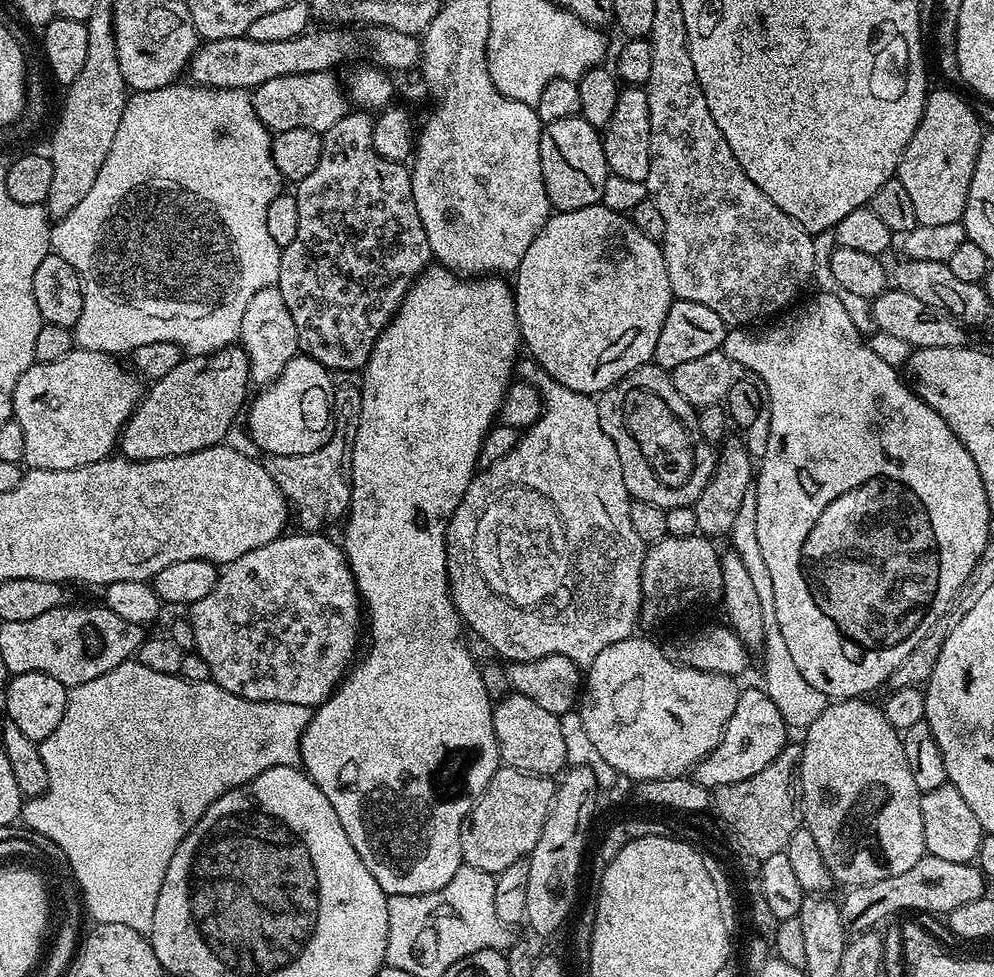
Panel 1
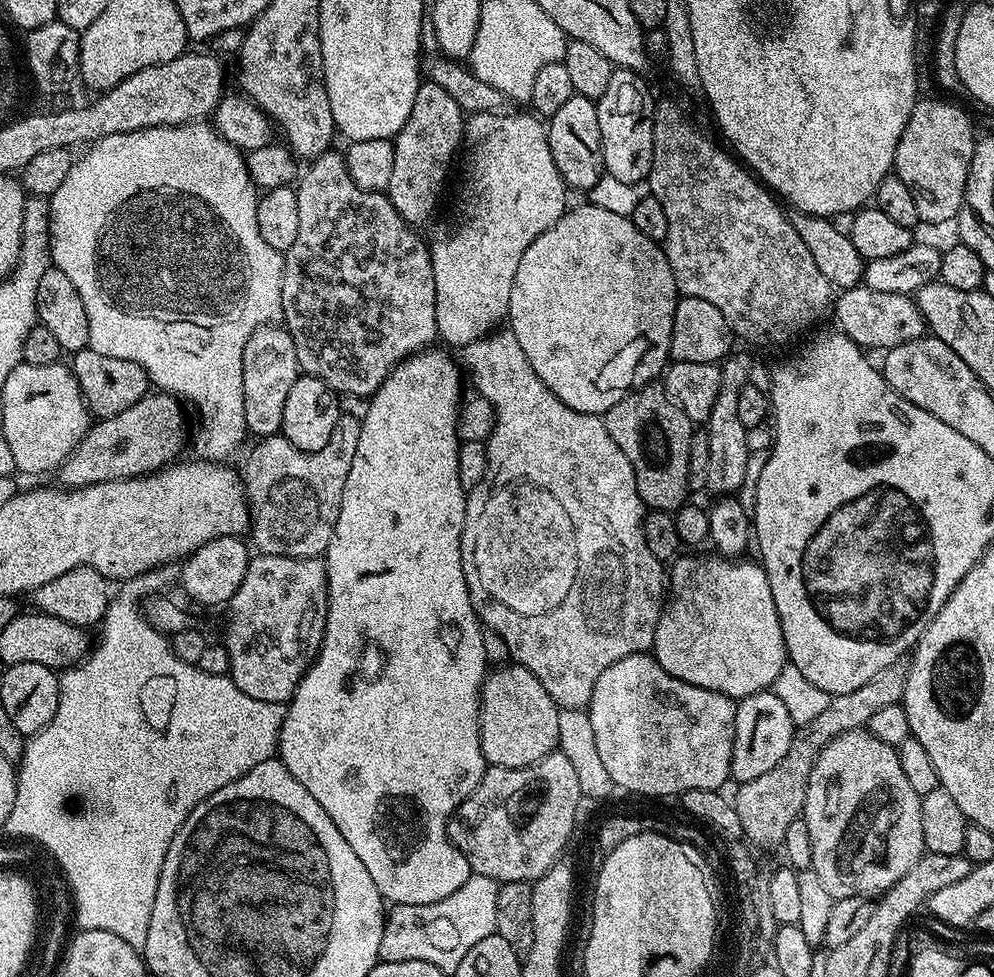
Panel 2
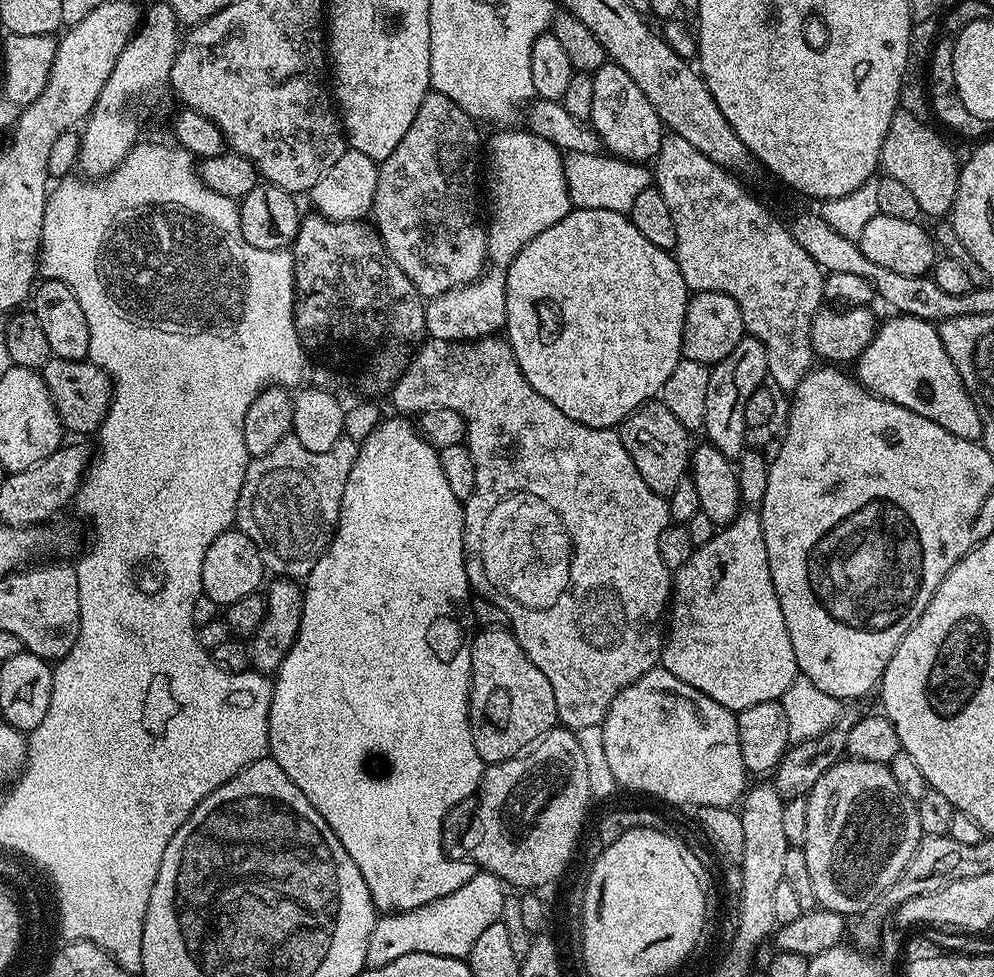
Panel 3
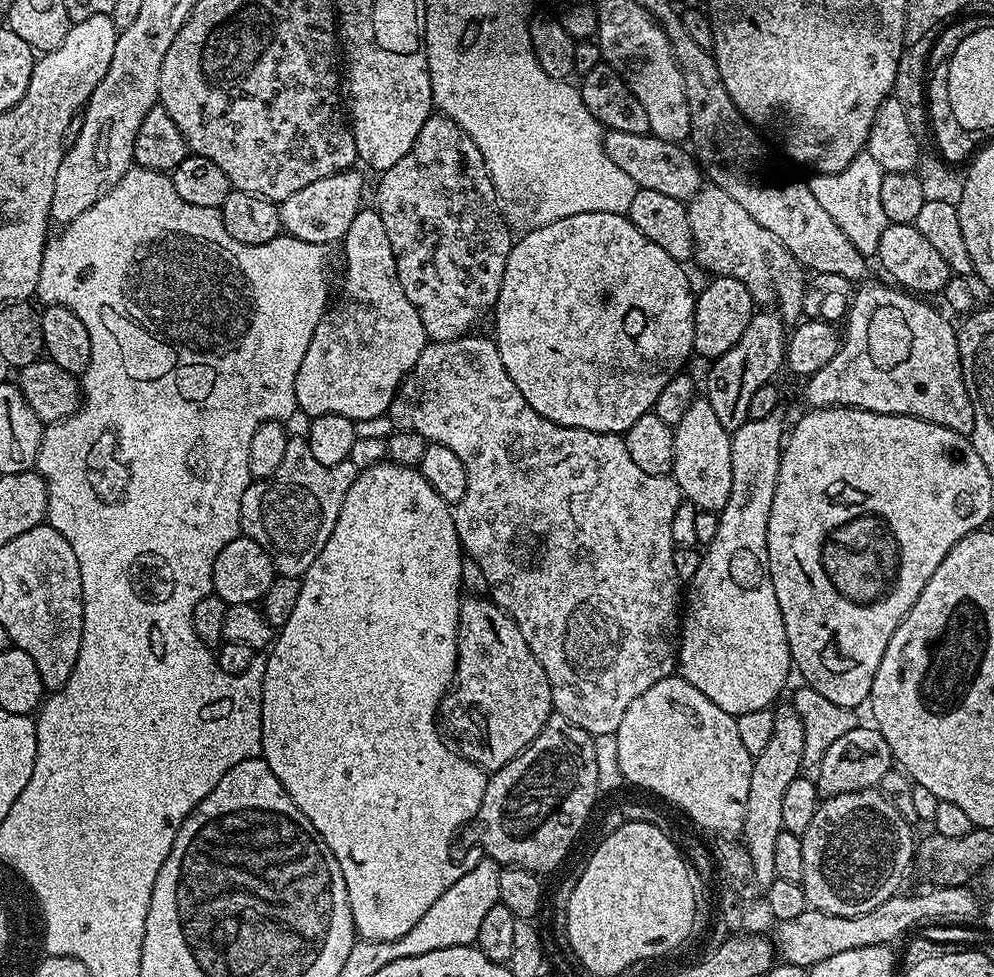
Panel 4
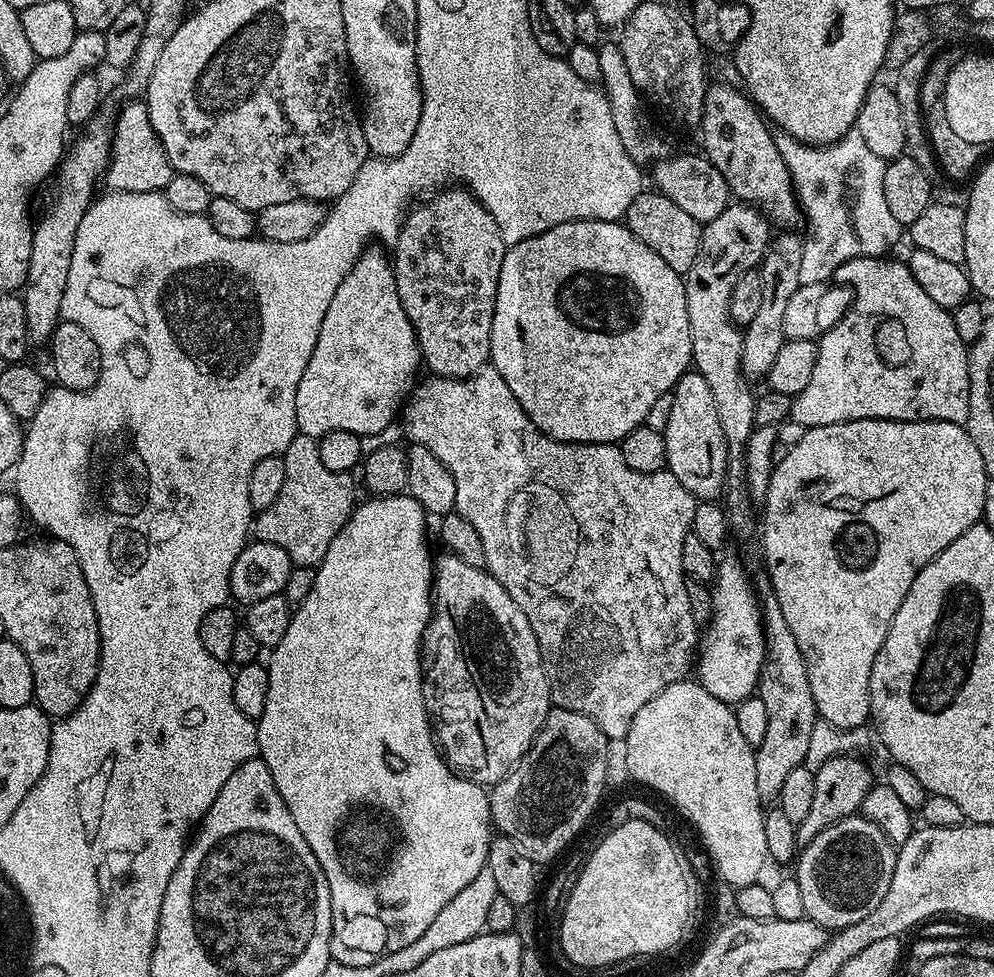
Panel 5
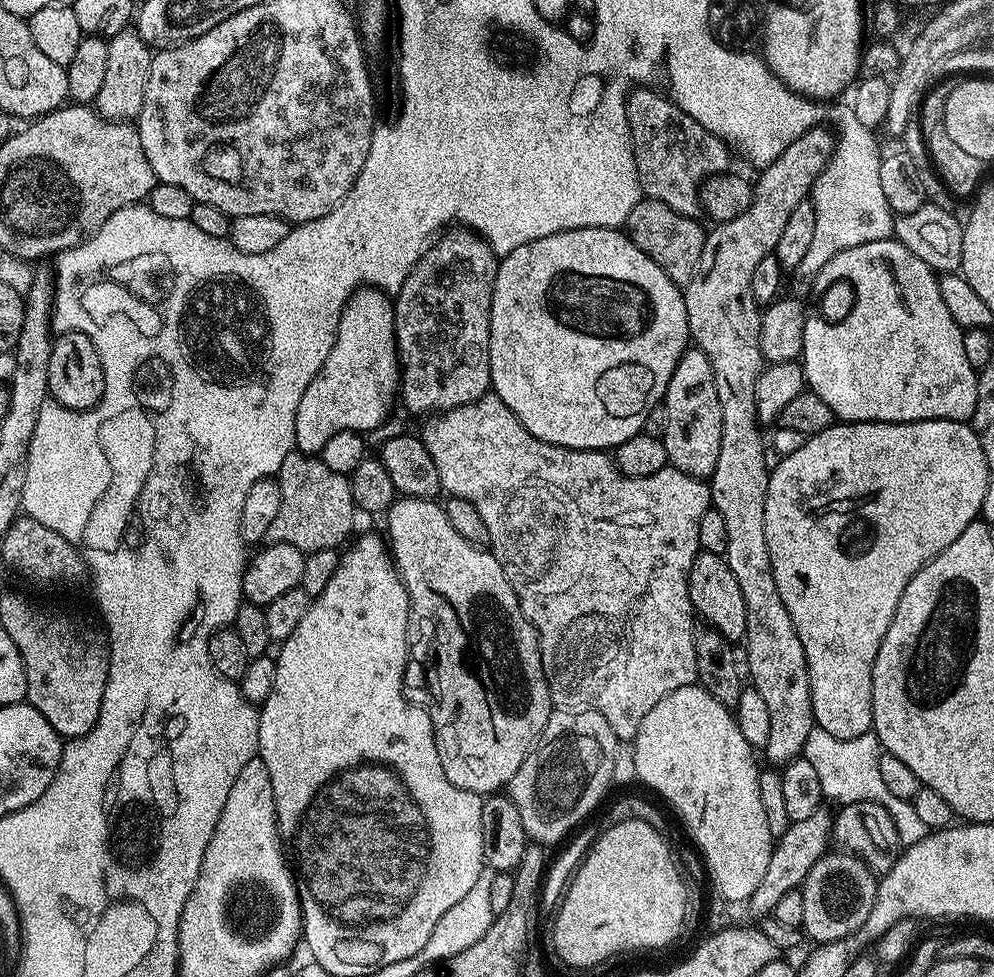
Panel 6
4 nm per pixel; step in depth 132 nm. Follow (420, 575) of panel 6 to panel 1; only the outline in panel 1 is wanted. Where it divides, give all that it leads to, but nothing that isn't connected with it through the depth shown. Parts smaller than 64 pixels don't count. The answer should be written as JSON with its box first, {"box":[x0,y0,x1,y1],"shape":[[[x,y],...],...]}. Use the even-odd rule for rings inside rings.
{"box":[492,691,568,777],"shape":[[[513,691],[506,698],[495,701],[492,709],[494,738],[498,742],[500,759],[509,768],[528,772],[531,776],[555,777],[565,771],[568,759],[562,739],[560,717],[542,710],[537,702]]]}

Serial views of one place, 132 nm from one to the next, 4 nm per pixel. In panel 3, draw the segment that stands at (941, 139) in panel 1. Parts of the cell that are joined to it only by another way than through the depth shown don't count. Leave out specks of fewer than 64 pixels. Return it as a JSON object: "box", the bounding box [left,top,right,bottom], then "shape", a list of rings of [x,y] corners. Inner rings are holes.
{"box":[880,110,962,218],"shape":[[[897,110],[882,142],[880,168],[883,175],[898,178],[898,182],[913,192],[925,217],[944,218],[951,213],[952,203],[956,201],[962,164],[959,159],[956,161],[955,150],[930,125],[914,114]]]}

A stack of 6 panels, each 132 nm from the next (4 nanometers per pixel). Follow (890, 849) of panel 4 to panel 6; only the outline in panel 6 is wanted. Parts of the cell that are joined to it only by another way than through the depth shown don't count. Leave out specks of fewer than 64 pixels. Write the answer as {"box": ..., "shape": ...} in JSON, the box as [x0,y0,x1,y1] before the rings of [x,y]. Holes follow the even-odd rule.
{"box":[799,851,877,945],"shape":[[[826,851],[814,866],[810,866],[810,874],[806,874],[799,889],[803,903],[802,931],[809,941],[817,945],[854,934],[869,917],[874,904],[877,877],[851,852],[835,851]]]}

